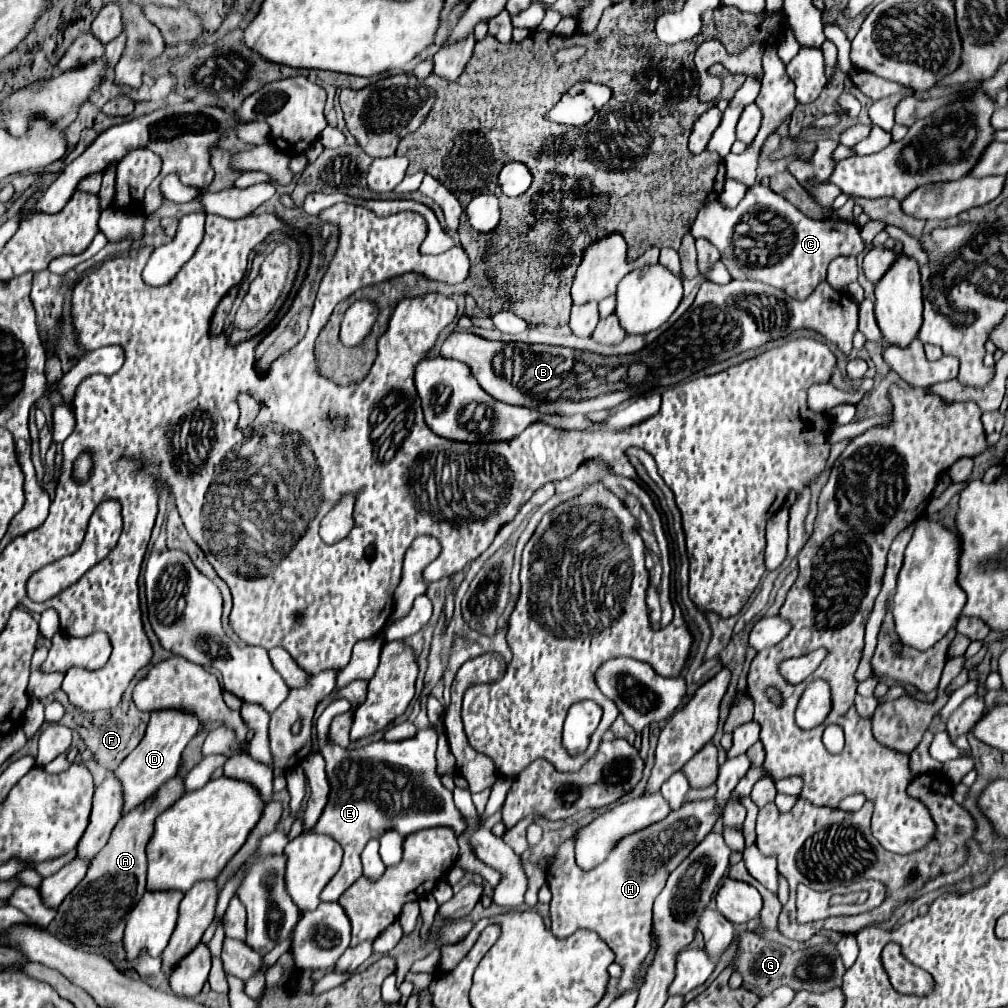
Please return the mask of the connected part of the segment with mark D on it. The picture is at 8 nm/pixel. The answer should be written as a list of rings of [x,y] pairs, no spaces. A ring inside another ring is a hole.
[[[165,709],[165,711],[153,711],[151,719],[147,723],[147,731],[141,739],[141,743],[125,757],[125,761],[115,769],[115,777],[123,785],[123,799],[125,807],[123,811],[131,811],[137,805],[141,805],[147,797],[151,797],[165,781],[177,775],[177,767],[181,761],[181,753],[187,747],[187,743],[195,737],[199,731],[199,719],[193,713],[183,713],[181,709]]]

